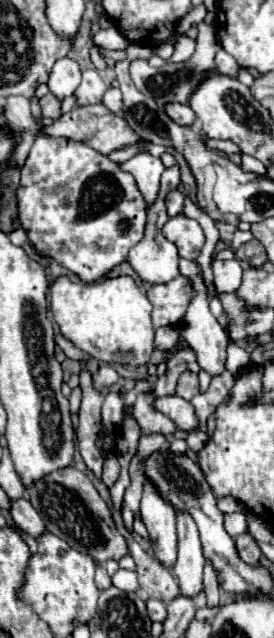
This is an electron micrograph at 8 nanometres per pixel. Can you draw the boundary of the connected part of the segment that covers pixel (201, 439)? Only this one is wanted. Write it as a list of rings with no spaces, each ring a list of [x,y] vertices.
[[[196,431],[188,435],[186,442],[191,450],[198,453],[204,448],[208,439],[209,437],[206,432]]]

